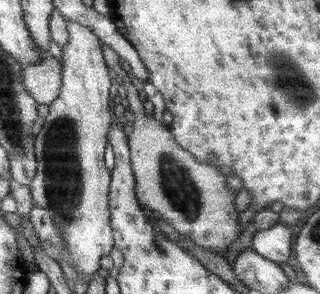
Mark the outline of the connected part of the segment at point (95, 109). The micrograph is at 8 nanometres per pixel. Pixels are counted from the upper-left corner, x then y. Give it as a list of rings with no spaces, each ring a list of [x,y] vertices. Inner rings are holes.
[[[68,21],[70,34],[67,46],[63,47],[62,87],[59,98],[49,106],[45,117],[45,126],[36,136],[36,153],[38,173],[29,188],[32,190],[33,202],[41,208],[48,209],[52,214],[56,227],[65,232],[67,251],[73,267],[81,278],[93,278],[101,268],[101,258],[110,256],[116,248],[116,240],[111,224],[110,191],[112,188],[112,169],[106,164],[106,147],[109,143],[110,129],[114,122],[111,111],[109,90],[113,87],[109,65],[106,63],[102,40],[90,26]]]

